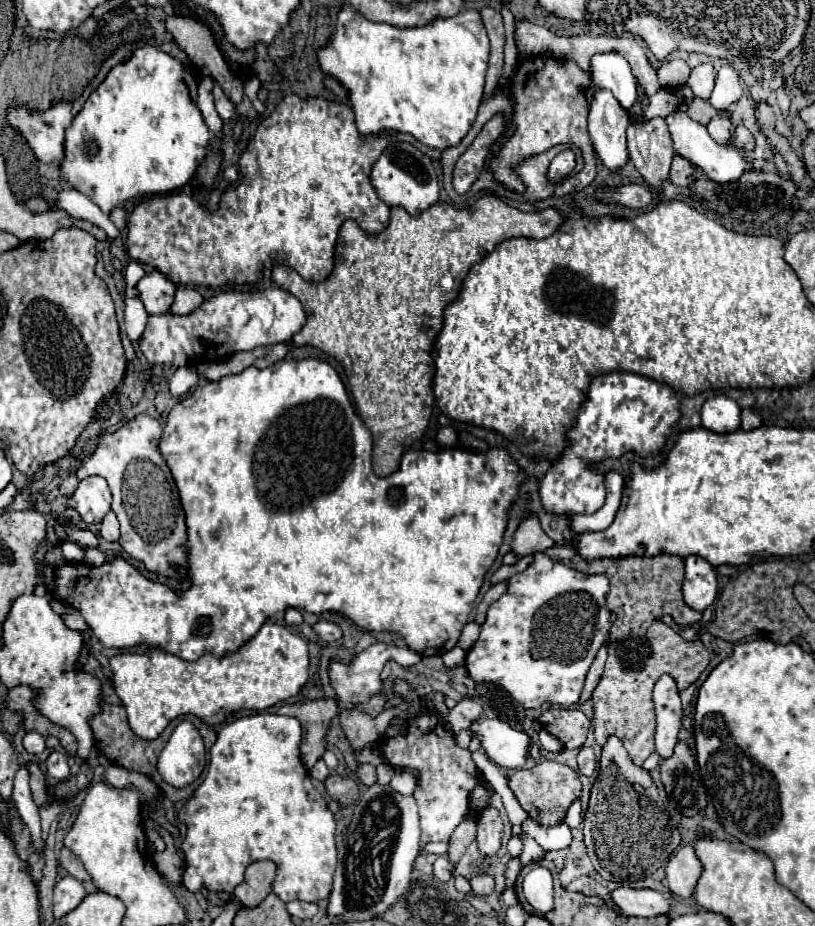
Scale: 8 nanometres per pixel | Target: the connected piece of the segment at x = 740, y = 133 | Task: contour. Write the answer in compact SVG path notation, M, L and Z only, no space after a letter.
M743 124L737 126L737 130L733 134L733 146L747 150L747 152L755 150L755 136L751 134L751 130L747 126L743 126Z

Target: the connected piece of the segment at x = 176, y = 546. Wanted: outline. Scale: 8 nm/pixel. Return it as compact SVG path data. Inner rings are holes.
M137 414L133 420L129 420L125 426L115 430L113 434L103 434L97 440L97 450L81 464L77 470L77 480L83 480L87 476L101 476L107 480L111 492L113 492L113 512L117 514L119 526L121 526L121 538L119 544L123 552L145 564L145 570L155 572L165 578L177 578L179 572L187 572L189 568L189 554L187 554L187 524L185 524L185 512L181 508L179 492L175 486L175 480L169 472L169 466L165 464L161 452L159 452L159 438L163 434L163 426L159 420Z

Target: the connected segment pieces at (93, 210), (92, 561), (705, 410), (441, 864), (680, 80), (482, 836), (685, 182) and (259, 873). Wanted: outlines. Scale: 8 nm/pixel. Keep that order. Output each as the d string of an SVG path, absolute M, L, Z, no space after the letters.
M61 190L59 198L55 200L55 208L65 210L71 218L77 220L87 220L99 228L103 228L109 236L109 240L115 240L119 236L117 226L109 220L107 214L101 212L101 208L97 204L93 204L87 196L83 196L77 190Z
M87 548L83 562L87 562L87 566L103 566L103 562L107 562L107 556L99 548Z
M713 396L701 408L701 422L711 432L733 432L741 426L741 408L727 396Z
M437 856L437 858L435 858L435 862L433 862L433 874L435 874L441 882L451 880L453 870L455 870L455 866L449 862L447 856Z
M671 60L665 62L659 70L659 82L661 86L681 86L687 82L691 68L685 64L685 60Z
M491 806L479 812L477 816L477 844L479 844L479 852L483 858L489 858L493 854L497 854L501 840L504 838L504 825L499 818L499 812Z
M675 154L671 162L669 182L675 186L689 186L693 180L695 180L695 164L683 158L681 154Z
M271 860L253 862L245 872L245 882L235 888L235 898L245 908L255 908L271 892L271 882L275 878L275 864Z

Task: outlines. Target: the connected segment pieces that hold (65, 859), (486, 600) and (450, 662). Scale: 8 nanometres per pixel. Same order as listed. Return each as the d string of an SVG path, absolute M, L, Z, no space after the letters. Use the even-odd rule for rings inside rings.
M63 848L61 850L61 866L73 876L73 878L77 878L77 880L81 880L81 882L87 882L87 880L91 880L91 876L87 874L87 870L85 870L85 866L83 866L83 862L71 852L71 850L67 850L67 848Z
M499 582L499 584L493 584L493 586L489 588L489 592L483 596L483 600L481 600L479 608L477 608L477 616L475 616L475 622L477 622L477 624L483 624L483 622L485 622L487 608L489 608L495 600L499 600L505 590L507 590L507 582Z
M455 646L453 650L445 652L441 658L443 658L443 662L445 662L447 668L457 668L457 666L463 664L463 660L465 660L465 652L463 652L459 646Z

